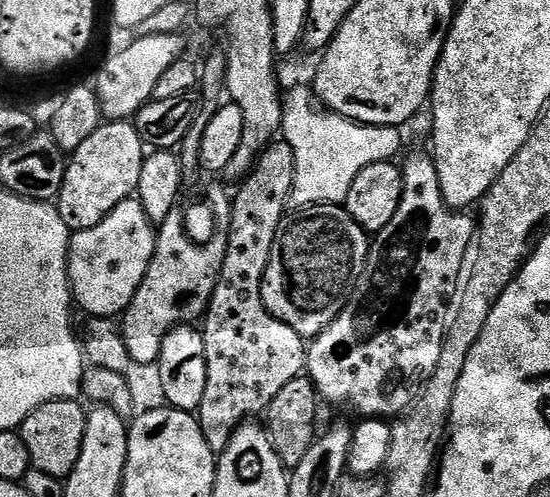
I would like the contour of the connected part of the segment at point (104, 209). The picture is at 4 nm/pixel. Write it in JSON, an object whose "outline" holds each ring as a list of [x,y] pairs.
{"outline":[[[107,120],[99,125],[97,130],[83,144],[69,154],[65,180],[61,184],[61,192],[57,199],[57,209],[61,220],[65,220],[68,230],[84,230],[93,228],[93,224],[101,224],[117,204],[126,198],[132,197],[139,189],[141,180],[141,164],[145,157],[145,140],[137,132],[134,121]]]}

